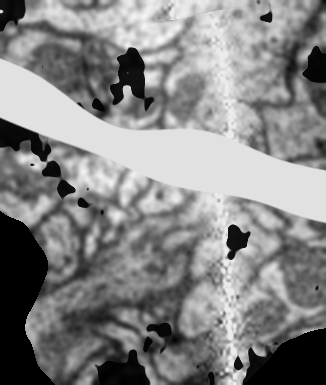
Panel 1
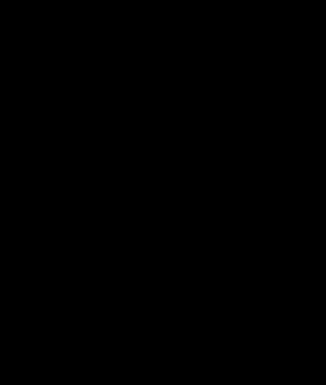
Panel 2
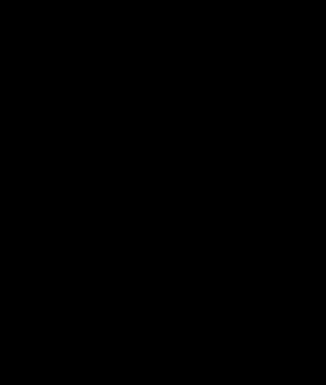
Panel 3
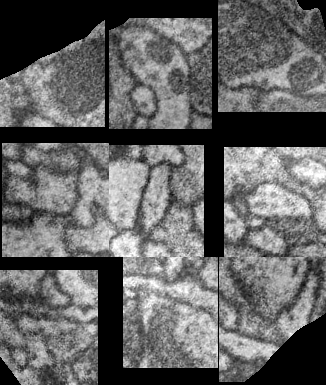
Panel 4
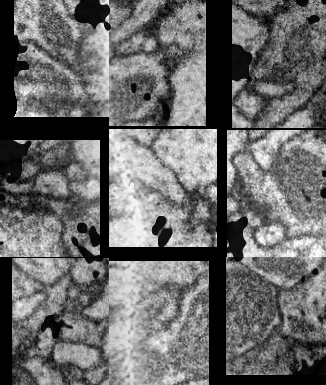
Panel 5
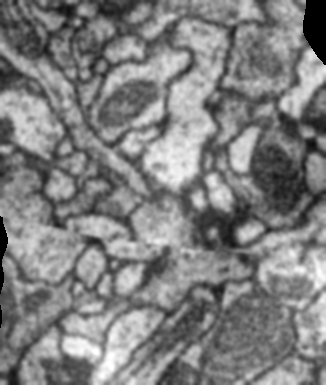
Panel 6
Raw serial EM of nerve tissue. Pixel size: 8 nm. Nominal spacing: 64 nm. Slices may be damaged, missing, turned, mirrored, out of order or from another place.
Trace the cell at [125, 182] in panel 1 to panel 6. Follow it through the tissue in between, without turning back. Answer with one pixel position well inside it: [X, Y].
[133, 145]

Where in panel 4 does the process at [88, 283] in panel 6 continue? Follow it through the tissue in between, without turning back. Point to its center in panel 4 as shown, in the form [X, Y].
[268, 240]

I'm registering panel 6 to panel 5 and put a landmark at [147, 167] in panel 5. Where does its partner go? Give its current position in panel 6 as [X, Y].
[136, 183]

